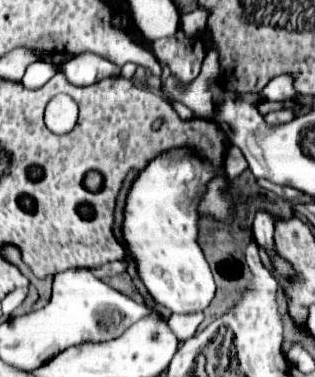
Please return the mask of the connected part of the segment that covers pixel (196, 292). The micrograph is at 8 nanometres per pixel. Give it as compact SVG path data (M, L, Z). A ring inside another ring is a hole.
M176 147L158 153L134 179L132 187L126 195L124 205L124 221L122 221L122 237L126 243L126 249L130 257L136 263L136 273L152 299L166 307L170 313L196 313L204 311L216 291L214 277L210 271L210 265L198 245L198 205L208 189L208 183L224 171L224 165L220 169L214 169L210 161L202 159L192 151L192 147Z

